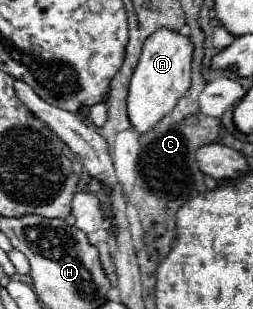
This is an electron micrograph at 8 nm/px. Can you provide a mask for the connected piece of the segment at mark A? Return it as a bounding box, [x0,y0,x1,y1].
[128,28,194,134]

